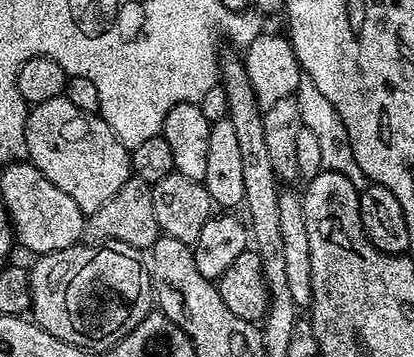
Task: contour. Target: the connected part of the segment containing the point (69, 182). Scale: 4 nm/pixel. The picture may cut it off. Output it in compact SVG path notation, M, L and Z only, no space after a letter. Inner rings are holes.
M65 96L44 100L44 104L29 112L31 114L24 118L28 161L44 172L60 192L72 196L83 214L89 216L96 208L108 204L132 177L130 151L98 114L76 108Z

